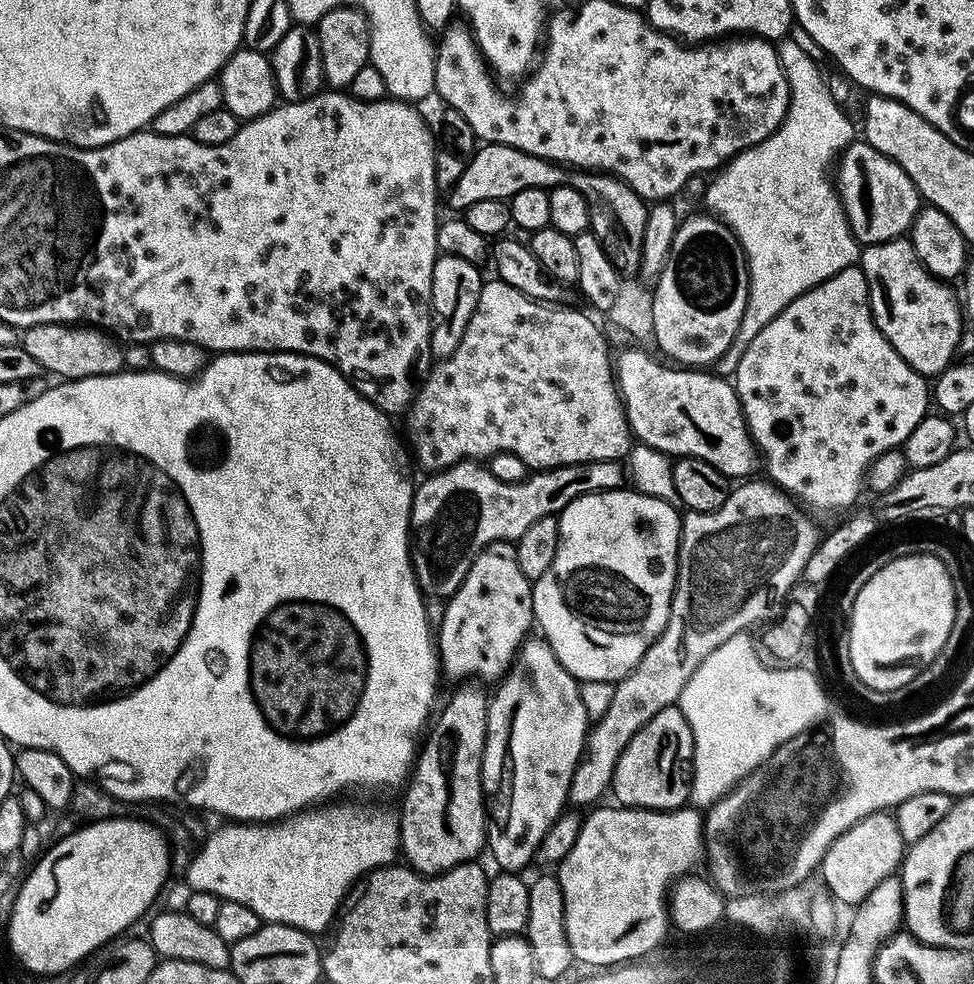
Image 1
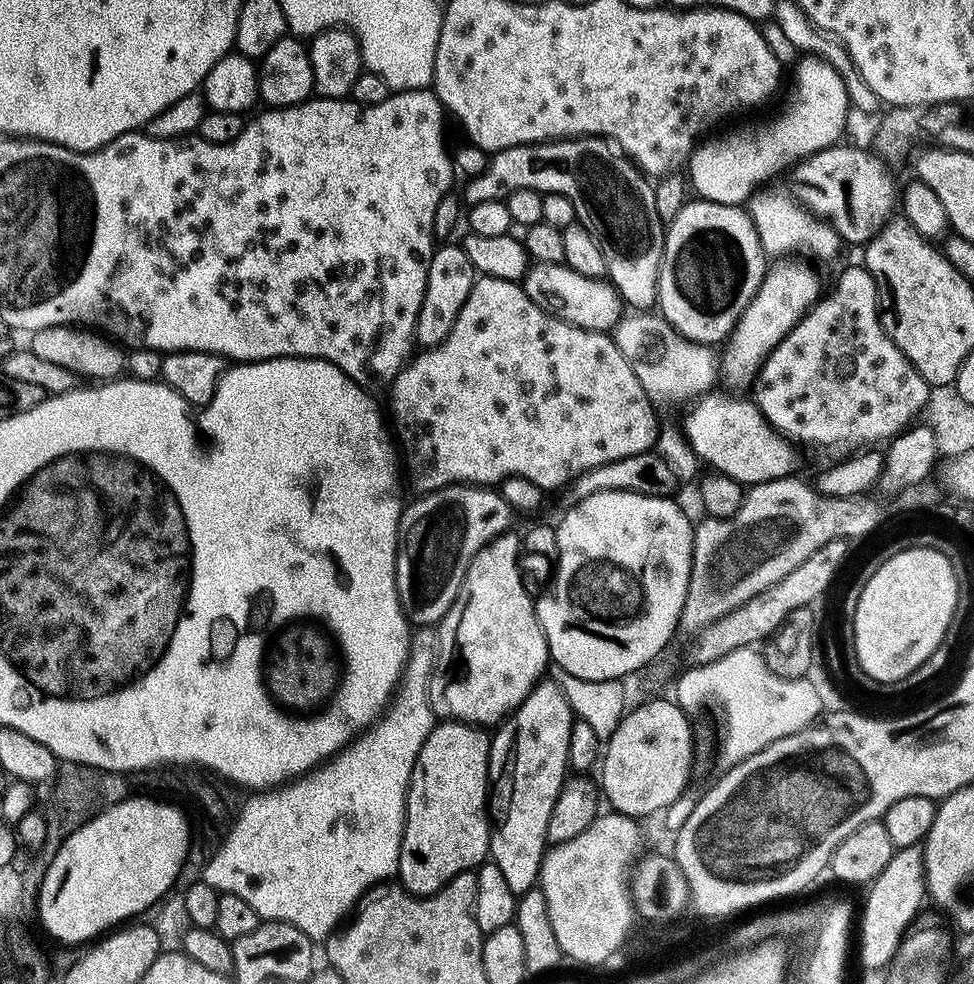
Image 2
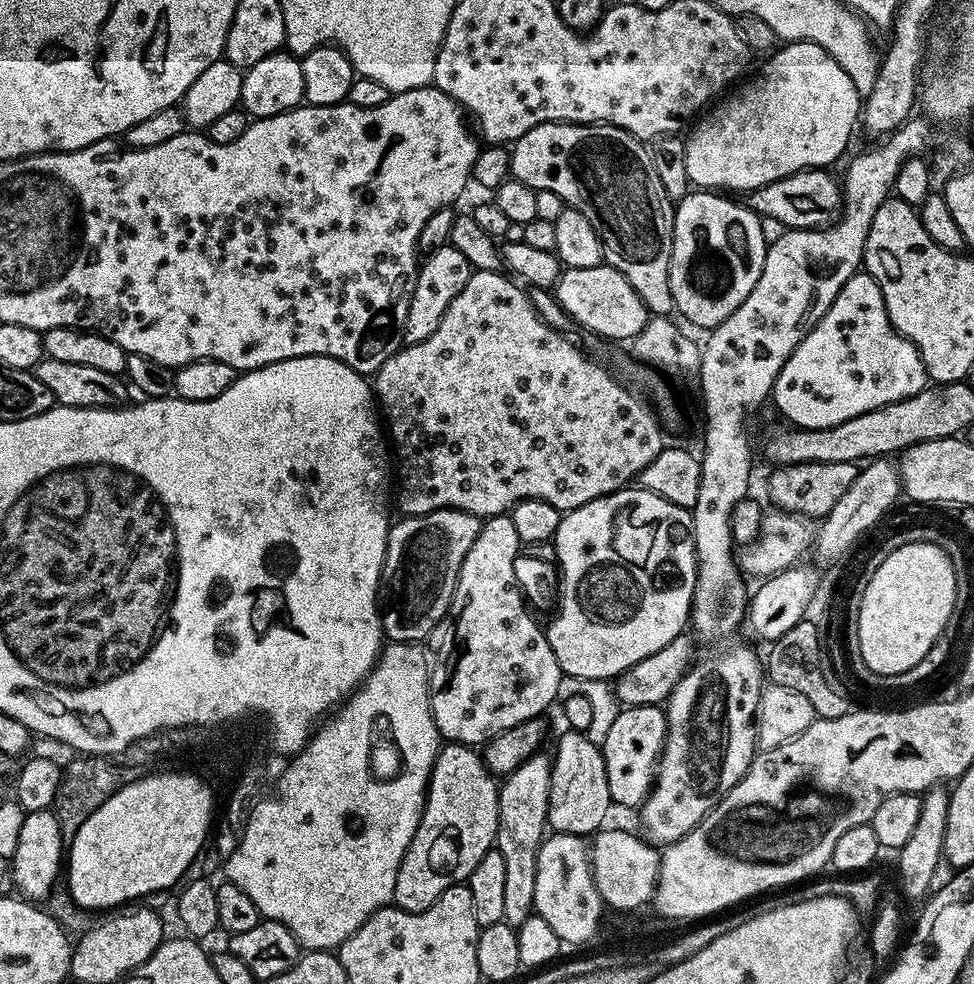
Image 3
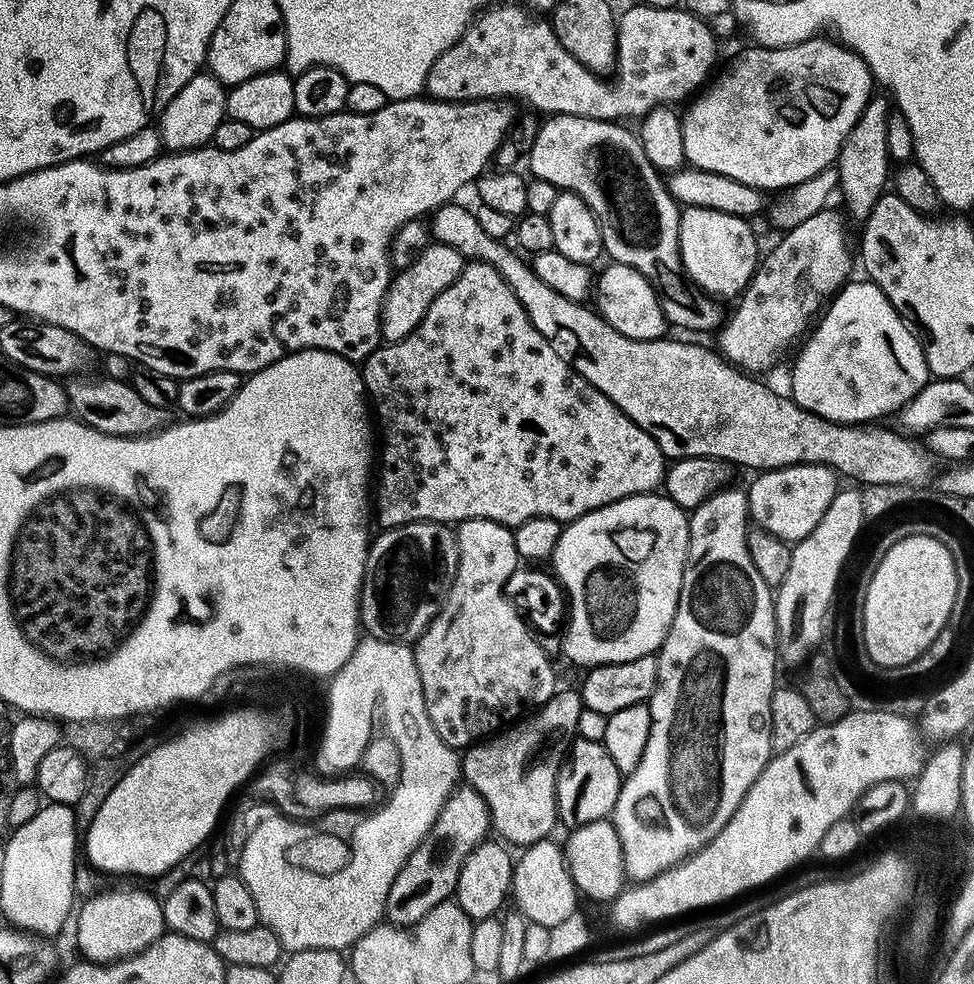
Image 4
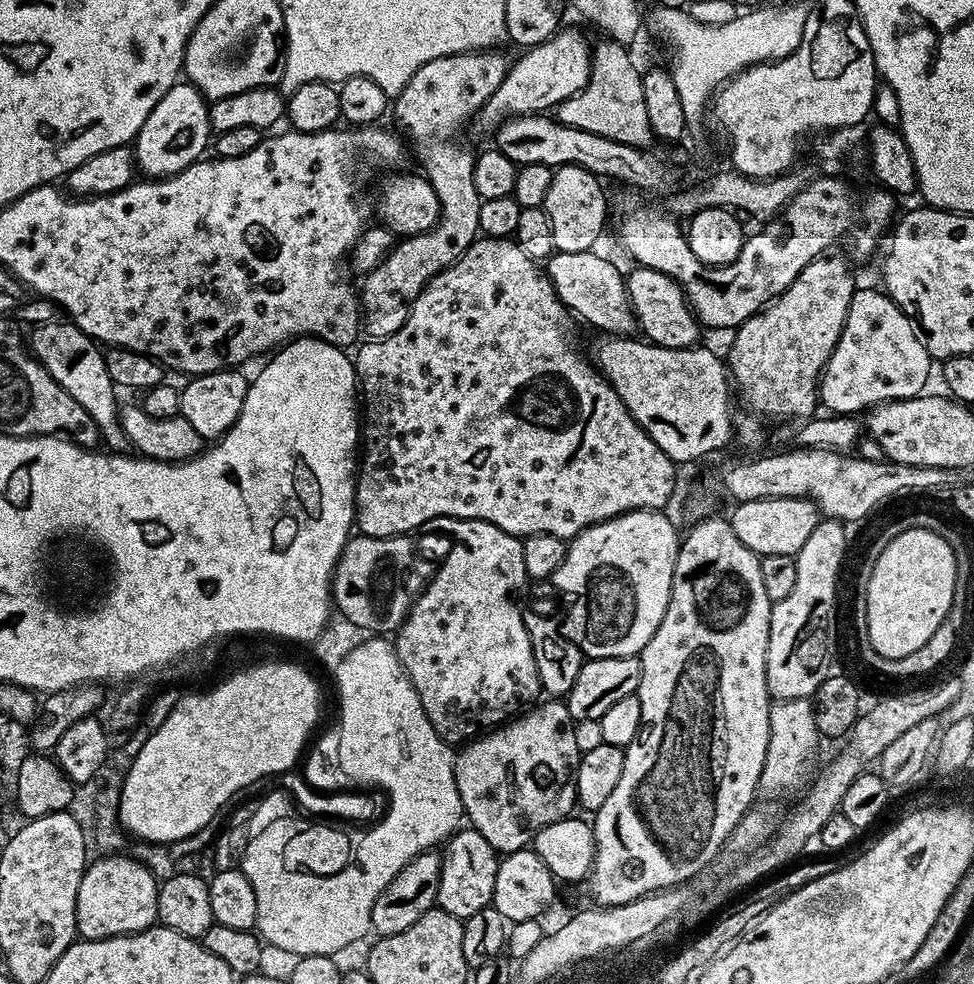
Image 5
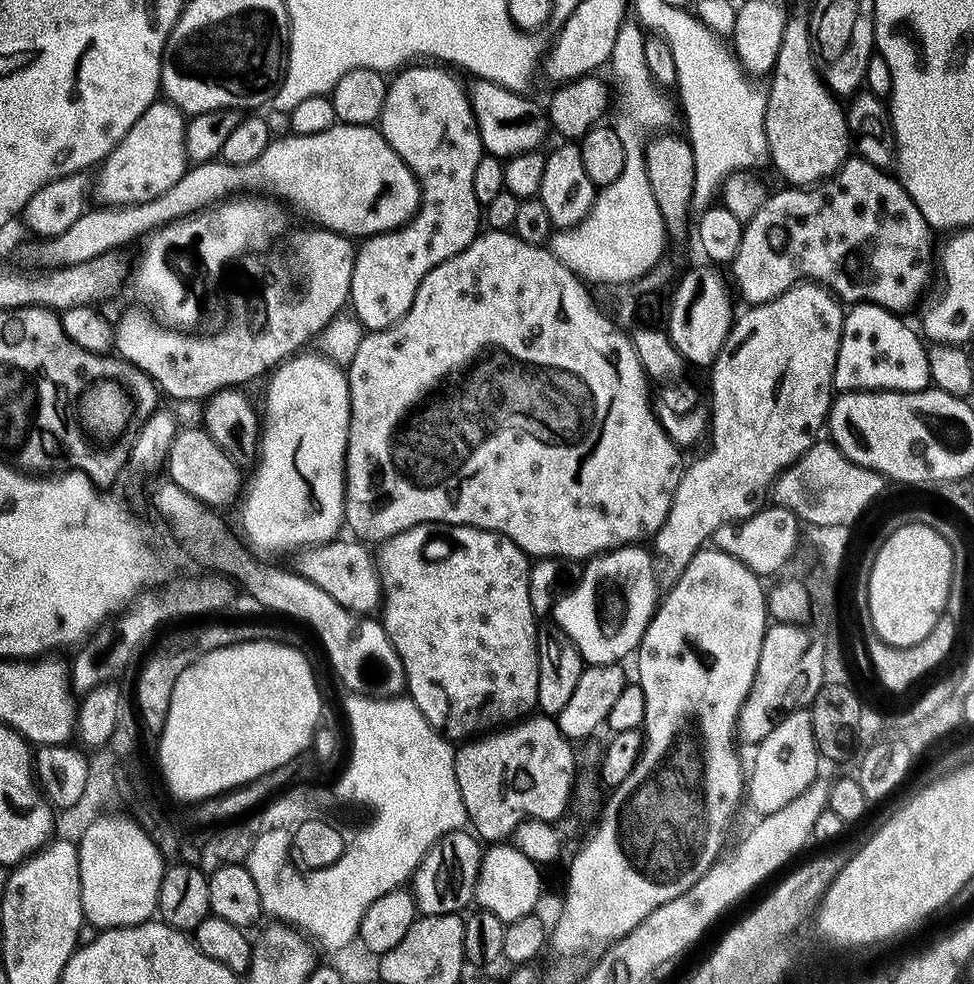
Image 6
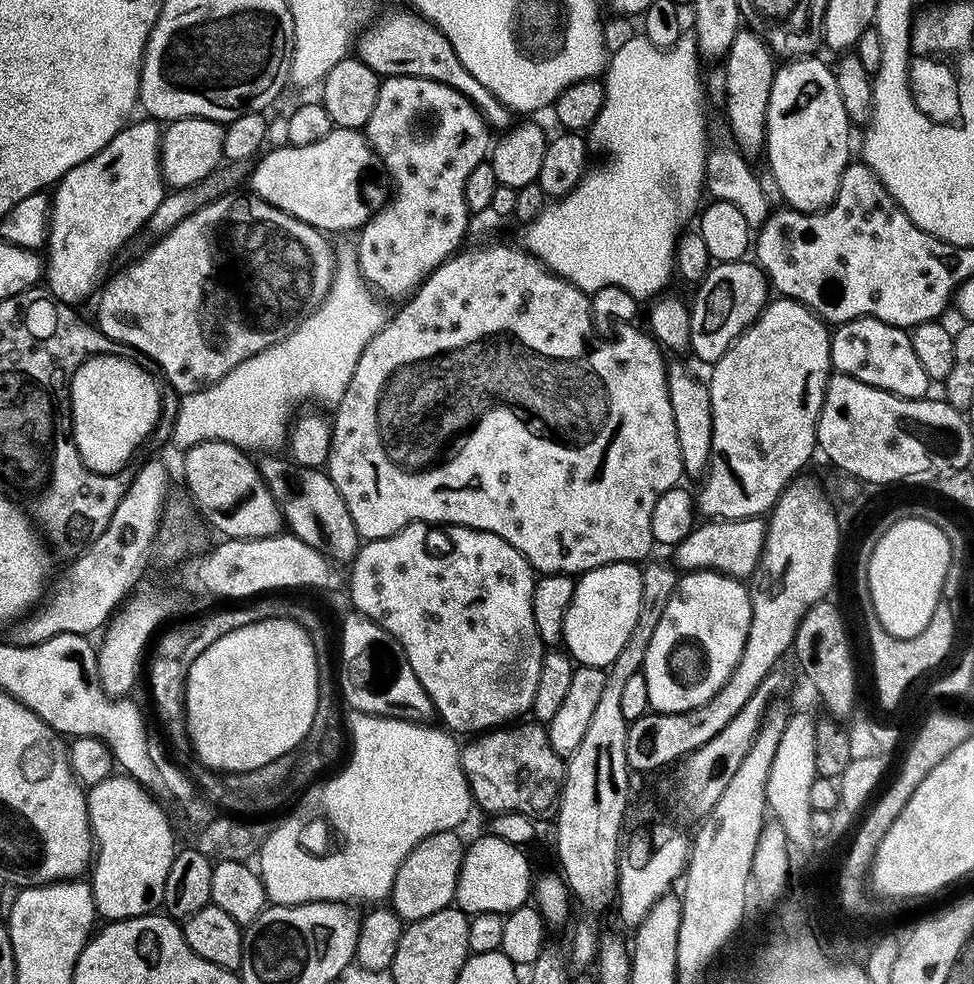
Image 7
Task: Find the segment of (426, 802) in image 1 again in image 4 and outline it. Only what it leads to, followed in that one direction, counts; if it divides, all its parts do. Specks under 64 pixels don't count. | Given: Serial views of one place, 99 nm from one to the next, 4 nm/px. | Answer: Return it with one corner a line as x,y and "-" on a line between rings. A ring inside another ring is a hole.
468,785
457,787
443,804
434,826
403,864
390,886
385,919
391,924
408,927
418,923
441,901
449,899
455,891
466,857
487,839
490,829
488,804
482,796

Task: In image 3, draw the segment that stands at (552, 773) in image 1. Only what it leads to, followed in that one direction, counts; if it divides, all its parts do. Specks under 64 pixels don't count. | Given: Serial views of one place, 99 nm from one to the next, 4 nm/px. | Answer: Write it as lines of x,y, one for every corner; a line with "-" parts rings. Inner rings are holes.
533,754
528,757
528,759
523,760
513,772
507,773
503,777
502,783
499,785
499,803
500,803
500,817
497,822
497,834
495,840
495,851
502,854
502,862
506,865
506,883
505,883
505,899
504,899
504,909
502,914
504,915
504,920
510,925
511,928
519,928
522,922
526,922
528,916
533,915
536,903
534,902
534,881
538,878
538,850
540,845
544,843
546,839
546,829
548,828
548,799
550,798
550,774
552,773
552,762
551,759
546,755
540,756
541,754

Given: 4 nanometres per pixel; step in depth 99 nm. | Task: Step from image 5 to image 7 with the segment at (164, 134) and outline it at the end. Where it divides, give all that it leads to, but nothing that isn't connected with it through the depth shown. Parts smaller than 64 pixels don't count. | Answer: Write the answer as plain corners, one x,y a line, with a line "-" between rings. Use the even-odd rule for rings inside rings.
143,118
137,124
129,123
108,143
86,162
74,166
55,185
50,196
50,219
46,237
46,285
47,291
58,300
77,302
92,292
100,280
104,267
116,256
116,251
135,234
143,229
158,204
162,202
166,185
160,174
158,157
162,128
157,121

